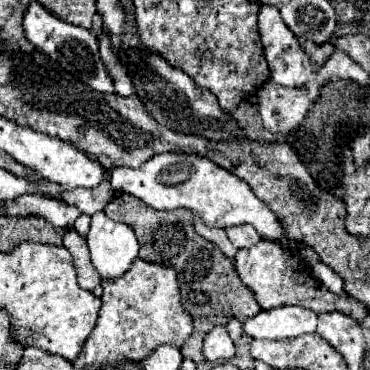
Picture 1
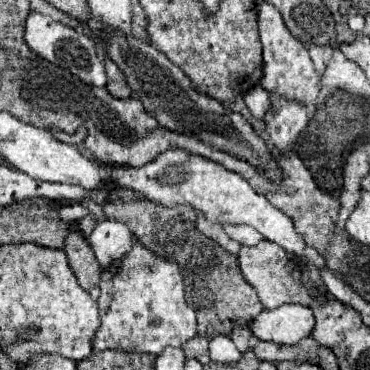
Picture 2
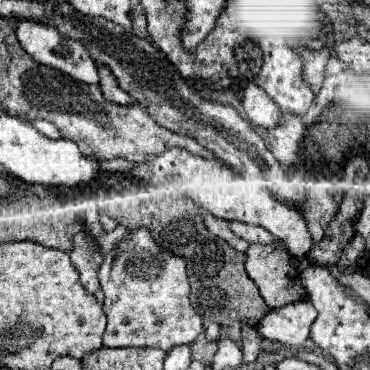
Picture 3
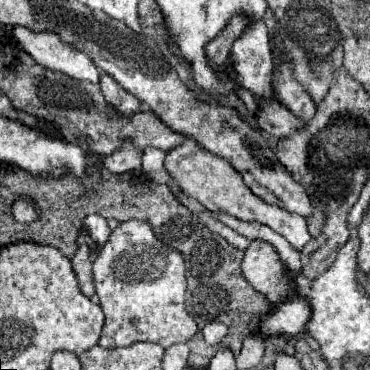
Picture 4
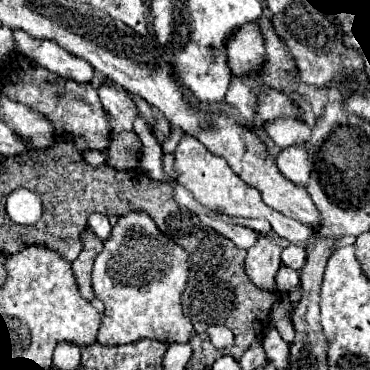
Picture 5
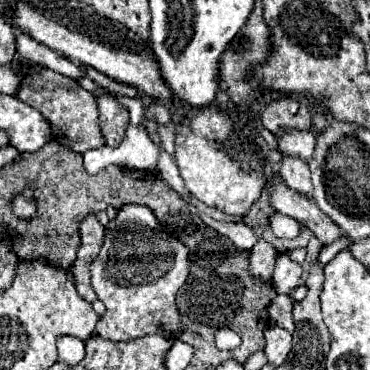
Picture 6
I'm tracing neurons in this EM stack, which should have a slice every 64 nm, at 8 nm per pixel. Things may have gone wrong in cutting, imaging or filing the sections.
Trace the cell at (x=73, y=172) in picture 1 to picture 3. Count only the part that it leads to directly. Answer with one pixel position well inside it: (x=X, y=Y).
(x=24, y=152)

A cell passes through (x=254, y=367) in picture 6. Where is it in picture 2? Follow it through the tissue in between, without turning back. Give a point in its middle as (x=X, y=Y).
(x=240, y=335)

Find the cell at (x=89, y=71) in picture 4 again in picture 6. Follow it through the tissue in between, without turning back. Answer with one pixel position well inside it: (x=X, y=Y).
(x=34, y=52)

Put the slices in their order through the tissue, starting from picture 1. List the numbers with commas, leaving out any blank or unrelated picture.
1, 2, 3, 4, 5, 6

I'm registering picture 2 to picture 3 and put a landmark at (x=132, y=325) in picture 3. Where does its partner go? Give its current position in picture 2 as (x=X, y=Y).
(x=128, y=325)

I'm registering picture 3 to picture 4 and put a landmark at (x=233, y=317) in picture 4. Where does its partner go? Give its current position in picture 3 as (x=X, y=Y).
(x=237, y=317)

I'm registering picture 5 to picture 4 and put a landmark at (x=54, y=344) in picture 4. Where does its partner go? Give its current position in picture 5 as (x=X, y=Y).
(x=54, y=344)

